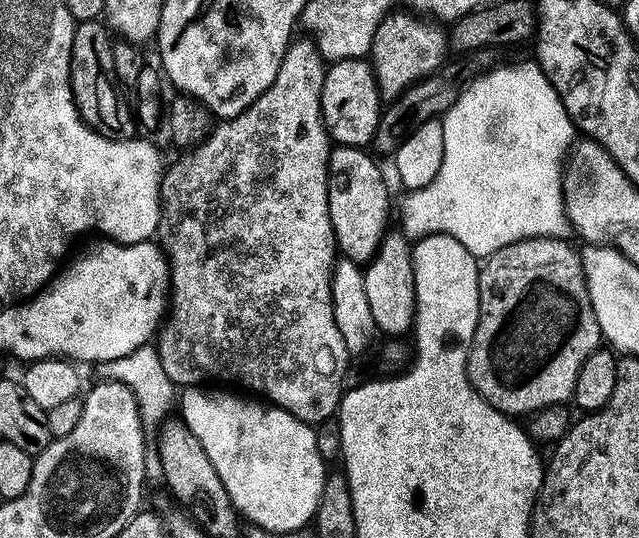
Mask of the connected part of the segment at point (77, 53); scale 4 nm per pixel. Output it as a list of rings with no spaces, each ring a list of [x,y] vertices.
[[[101,19],[79,20],[74,25],[74,37],[72,38],[72,58],[70,59],[70,85],[74,101],[78,107],[78,113],[88,127],[96,130],[104,138],[109,140],[133,140],[135,139],[136,124],[133,119],[122,120],[128,116],[128,104],[118,97],[120,91],[114,75],[114,44],[112,43],[112,32]]]

